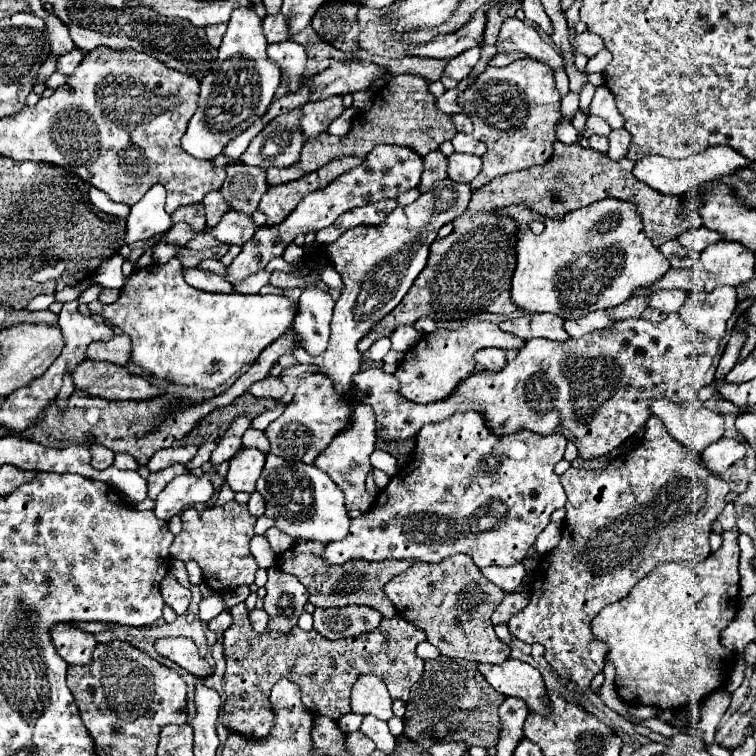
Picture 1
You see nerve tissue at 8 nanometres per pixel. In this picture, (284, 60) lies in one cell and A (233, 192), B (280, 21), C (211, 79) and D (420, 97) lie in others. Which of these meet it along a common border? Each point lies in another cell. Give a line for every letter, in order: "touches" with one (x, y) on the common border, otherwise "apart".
A: apart
B: touches (278, 41)
C: touches (271, 59)
D: apart

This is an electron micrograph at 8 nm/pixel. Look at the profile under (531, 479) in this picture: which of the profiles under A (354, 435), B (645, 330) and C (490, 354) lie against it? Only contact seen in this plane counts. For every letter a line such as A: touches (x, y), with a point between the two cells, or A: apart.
A: touches (371, 505)
B: touches (490, 430)
C: apart

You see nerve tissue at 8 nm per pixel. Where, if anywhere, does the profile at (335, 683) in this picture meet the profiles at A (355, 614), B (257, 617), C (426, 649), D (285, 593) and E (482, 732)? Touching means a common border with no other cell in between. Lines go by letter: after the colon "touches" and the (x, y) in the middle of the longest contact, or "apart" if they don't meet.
A: touches (347, 637)
B: touches (253, 627)
C: touches (416, 652)
D: touches (282, 634)
E: touches (416, 682)

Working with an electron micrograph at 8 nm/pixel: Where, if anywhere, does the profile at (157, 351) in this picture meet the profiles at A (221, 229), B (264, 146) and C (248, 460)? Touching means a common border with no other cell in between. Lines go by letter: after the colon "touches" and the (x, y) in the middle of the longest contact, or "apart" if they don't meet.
A: apart
B: apart
C: apart

